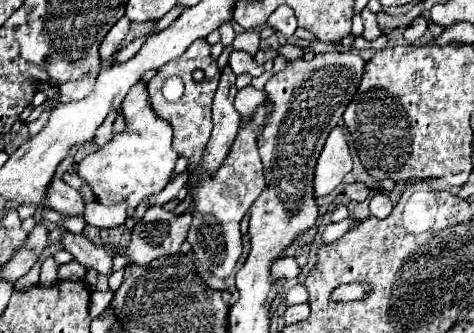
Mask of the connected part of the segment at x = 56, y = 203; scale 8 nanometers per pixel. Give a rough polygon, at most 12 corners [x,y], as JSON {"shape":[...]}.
{"shape":[[54,177],[46,207],[64,217],[84,215],[84,197]]}

